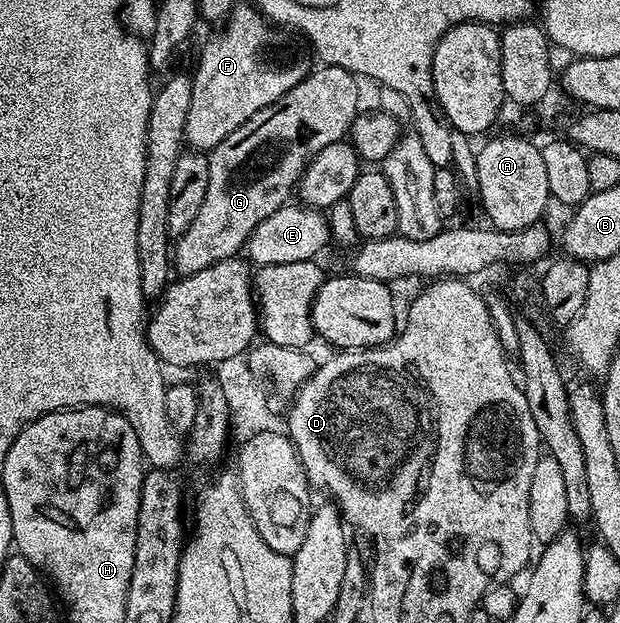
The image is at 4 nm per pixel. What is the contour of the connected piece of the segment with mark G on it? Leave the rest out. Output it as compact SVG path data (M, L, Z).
M321 65L314 68L298 85L291 87L291 91L275 99L275 103L263 107L263 111L255 111L255 115L251 115L243 127L235 127L235 131L231 131L223 143L215 146L208 154L209 182L207 195L203 195L203 207L199 207L199 215L195 215L191 227L176 238L171 249L171 265L178 274L203 271L203 267L211 267L223 259L238 256L246 248L255 227L259 227L267 215L275 215L275 211L290 204L297 182L309 166L310 159L323 151L323 147L331 147L331 143L342 140L357 118L355 81L354 74L343 67Z

